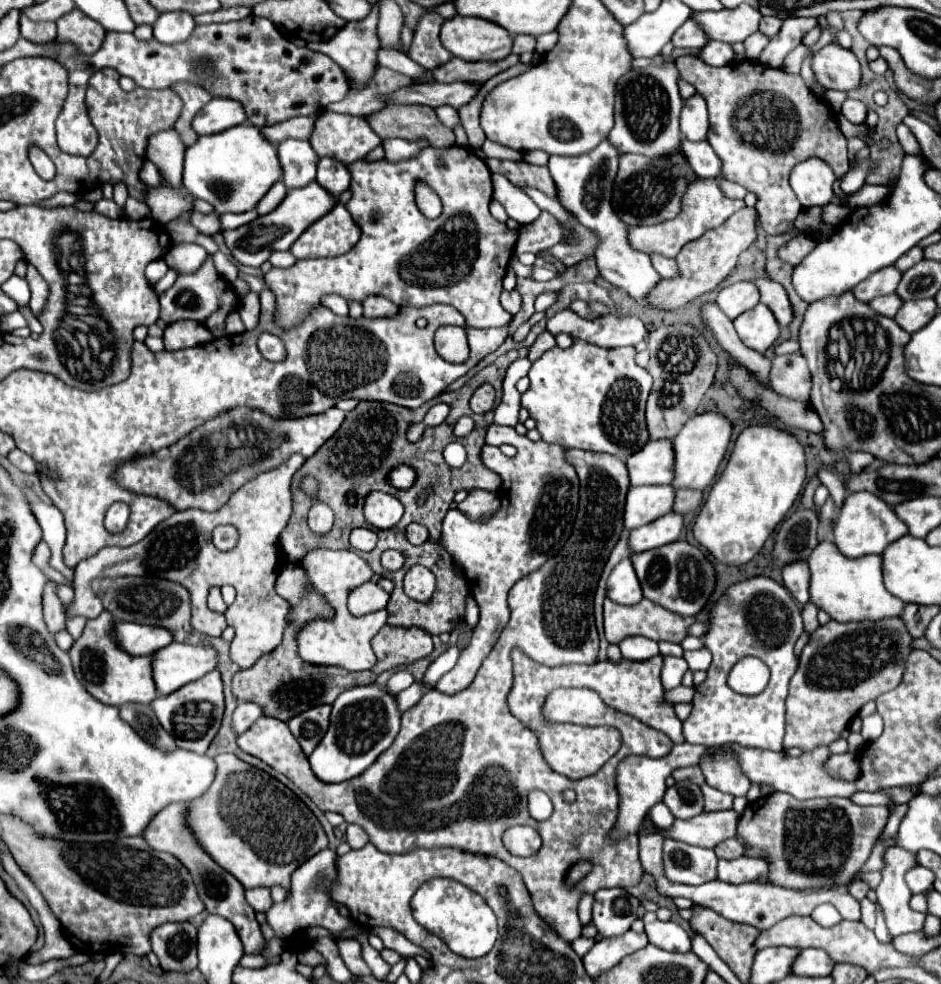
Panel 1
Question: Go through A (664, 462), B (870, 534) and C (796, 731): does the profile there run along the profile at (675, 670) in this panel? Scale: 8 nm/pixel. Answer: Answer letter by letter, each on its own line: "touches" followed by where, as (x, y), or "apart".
A: apart
B: apart
C: apart

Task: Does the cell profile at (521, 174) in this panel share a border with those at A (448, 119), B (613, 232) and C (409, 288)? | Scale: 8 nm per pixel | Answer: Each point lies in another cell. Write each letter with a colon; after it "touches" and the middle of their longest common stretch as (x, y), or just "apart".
A: apart
B: touches (553, 181)
C: touches (487, 166)

